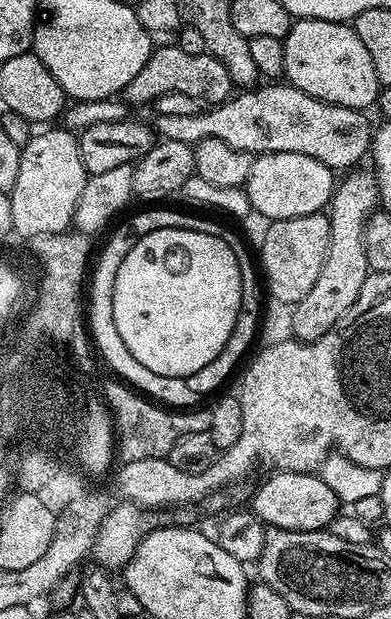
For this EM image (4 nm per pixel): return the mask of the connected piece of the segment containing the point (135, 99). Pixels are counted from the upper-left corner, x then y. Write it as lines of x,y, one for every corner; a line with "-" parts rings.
176,45
171,47
158,47
152,57
139,69
138,75
125,86
123,99
130,108
141,107
144,103
156,104
159,97
167,93
187,93
187,97
195,97
198,101
205,99
209,105
218,105
230,98
235,84
226,73
225,66
215,56
208,53
196,55
195,53
183,53

